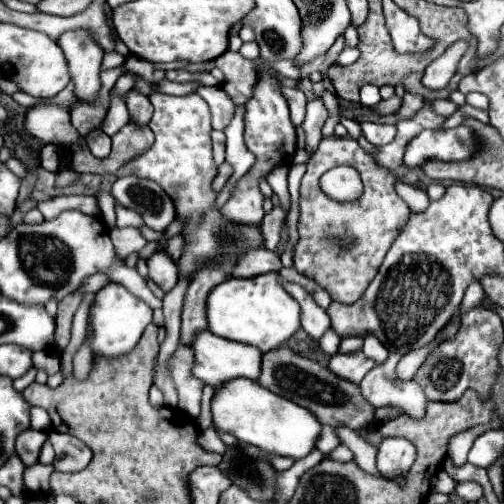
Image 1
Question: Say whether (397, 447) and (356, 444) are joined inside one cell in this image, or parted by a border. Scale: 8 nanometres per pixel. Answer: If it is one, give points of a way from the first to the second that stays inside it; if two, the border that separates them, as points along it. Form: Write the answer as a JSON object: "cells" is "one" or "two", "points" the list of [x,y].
{"cells":"two","points":[[377,446],[376,465],[377,470],[379,471],[379,473],[381,473],[381,475]]}

